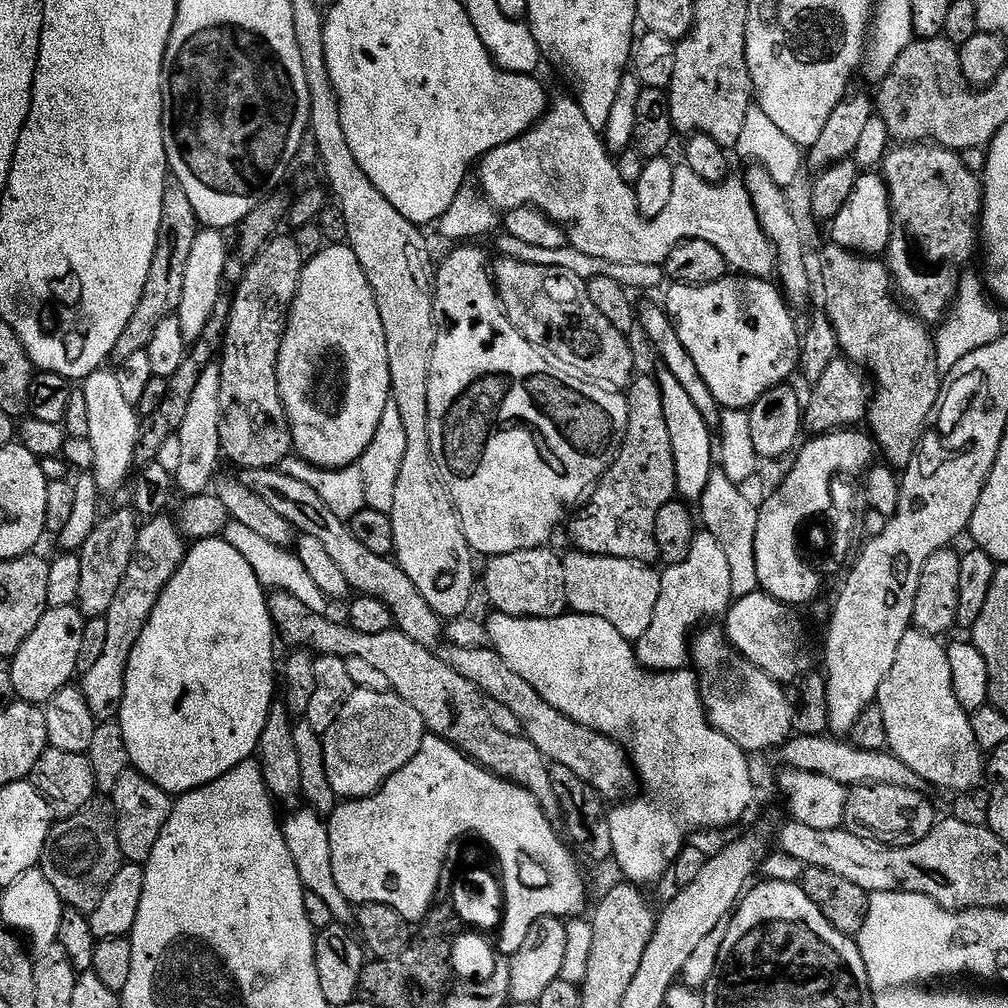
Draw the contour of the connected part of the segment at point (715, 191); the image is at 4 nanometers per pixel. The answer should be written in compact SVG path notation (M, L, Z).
M571 95L555 97L543 120L533 123L514 142L490 150L479 161L478 172L479 168L479 187L493 208L501 213L515 208L542 210L567 232L569 245L591 257L663 265L678 242L701 240L722 250L733 273L768 278L777 271L776 248L760 225L743 179L711 184L687 166L677 167L670 206L662 216L647 220L638 210L634 188L622 180L601 133L586 122L586 114Z

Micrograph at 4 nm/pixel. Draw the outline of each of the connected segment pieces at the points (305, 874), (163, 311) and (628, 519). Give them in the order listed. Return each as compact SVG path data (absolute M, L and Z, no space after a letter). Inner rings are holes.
M300 806L297 812L283 817L282 827L286 846L290 846L290 858L294 858L294 866L298 870L298 878L304 883L305 892L318 894L326 906L330 906L333 921L345 926L351 925L354 920L354 908L349 904L346 894L338 890L338 882L334 882L334 866L330 858L330 834L325 817L319 816L314 809Z
M169 183L162 194L162 226L160 227L159 245L156 248L154 262L147 275L146 286L143 287L142 298L134 315L127 323L126 330L118 338L111 361L119 364L130 353L145 351L153 337L154 329L163 318L175 315L180 308L183 291L183 279L186 278L186 263L190 258L194 238L200 231L200 223L194 214L194 206L190 206L190 198L186 198L186 190L178 183Z
M637 375L626 389L626 399L628 429L620 451L586 503L571 517L568 536L575 551L655 565L660 560L660 551L654 538L654 522L658 510L677 495L674 446L670 446L670 430L662 411L662 390L655 375Z

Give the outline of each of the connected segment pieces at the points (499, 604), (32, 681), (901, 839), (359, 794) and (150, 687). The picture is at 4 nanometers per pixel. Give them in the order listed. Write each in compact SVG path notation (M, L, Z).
M551 547L531 548L518 550L514 554L502 554L491 557L488 564L482 568L482 592L488 595L496 612L507 616L529 616L530 618L554 618L563 616L569 611L568 595L566 594L566 574L564 573L563 559L551 552Z
M75 604L49 608L46 614L42 614L42 622L38 622L38 626L34 626L34 634L30 634L30 638L26 638L26 642L22 642L22 646L10 660L14 690L23 703L47 705L48 700L54 698L54 694L58 694L58 690L67 688L73 683L72 676L77 675L78 654L82 650L85 623L85 616L80 613L80 609Z
M857 784L848 788L848 801L842 810L843 827L867 840L883 840L893 846L913 844L938 823L936 808L927 800L923 791L902 786L882 784Z
M355 691L346 706L334 718L334 726L322 734L326 778L334 786L337 797L344 800L361 800L363 796L377 792L391 776L422 746L426 735L424 719L410 702L395 692Z
M222 538L195 541L185 551L184 560L162 590L126 666L126 694L122 698L118 723L122 730L122 738L126 742L129 765L146 778L150 778L150 782L157 784L163 792L183 794L206 786L222 778L222 774L234 770L234 766L238 766L244 760L253 759L260 746L262 730L266 730L266 718L278 696L278 660L276 664L275 643L277 644L277 641L274 639L272 619L268 613L266 588L254 574L250 562L242 558L242 554Z

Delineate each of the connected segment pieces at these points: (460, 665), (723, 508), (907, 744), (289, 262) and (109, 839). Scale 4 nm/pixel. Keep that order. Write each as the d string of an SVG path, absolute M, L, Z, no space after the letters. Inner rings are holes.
M444 642L438 648L438 655L454 670L458 670L466 682L484 693L488 700L502 702L502 706L510 709L518 718L521 733L534 742L534 746L538 746L545 760L574 770L574 774L578 774L578 778L582 778L582 782L589 784L606 802L616 802L629 795L627 792L632 784L633 767L628 753L608 736L576 724L566 718L562 710L554 710L554 706L550 706L550 702L546 702L546 698L542 698L542 694L538 694L538 690L534 690L534 686L530 686L522 674L514 674L514 670L506 666L506 662L492 647L466 650L462 646Z
M713 470L710 482L706 482L704 497L698 502L698 512L702 517L703 527L714 534L714 538L722 542L722 550L726 550L726 558L730 561L730 590L733 597L754 594L760 586L758 566L754 562L754 538L760 517L758 509L746 502L740 493L739 484L731 481L724 471Z
M909 630L898 646L898 658L890 666L890 674L880 687L878 707L888 735L887 747L901 762L905 763L925 785L945 788L949 794L970 791L981 787L986 776L986 754L974 738L974 726L970 713L960 705L956 696L956 687L952 685L952 671L947 647L935 636L928 636L919 630Z
M283 234L277 235L275 238L271 239L267 245L263 248L263 250L258 254L256 258L254 258L254 262L250 267L246 270L245 276L242 278L240 284L235 286L234 295L232 298L232 313L229 316L228 325L226 326L225 334L224 334L224 347L221 349L218 355L218 363L220 365L220 373L222 374L222 406L224 409L224 416L220 420L220 450L221 453L225 457L228 456L233 460L234 463L237 464L237 469L247 470L250 468L275 468L280 465L287 456L293 451L292 447L292 428L288 425L288 415L286 414L286 410L284 409L284 399L282 398L282 394L278 390L278 374L276 373L276 363L278 362L278 354L280 353L280 347L282 346L282 338L284 337L284 327L288 324L288 309L292 307L292 303L294 302L294 298L296 297L296 293L300 290L300 276L304 272L304 265L306 261L304 259L304 255L300 253L298 250L298 246L296 245L295 239L291 235L283 236Z
M97 798L82 806L78 814L53 823L38 868L46 874L50 886L58 890L67 907L90 914L98 910L98 902L102 902L110 882L114 882L114 874L118 874L121 863L111 799Z

